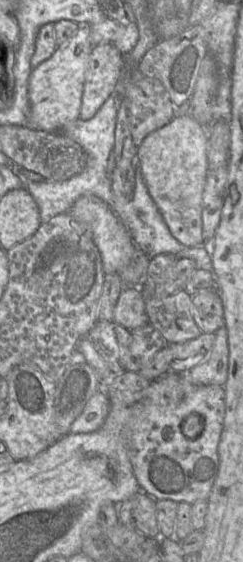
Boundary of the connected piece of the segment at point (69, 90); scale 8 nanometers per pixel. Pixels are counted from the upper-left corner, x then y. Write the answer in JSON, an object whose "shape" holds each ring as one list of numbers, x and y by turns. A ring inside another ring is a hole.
{"shape":[[80,24,77,32,66,43,57,46,49,59,32,70,28,80,29,128,62,132,67,125,80,117,86,70,93,49,90,32,89,24]]}

